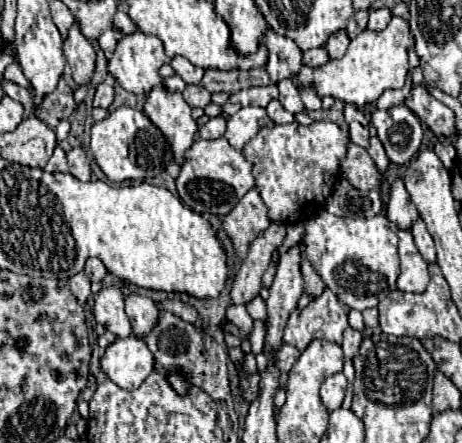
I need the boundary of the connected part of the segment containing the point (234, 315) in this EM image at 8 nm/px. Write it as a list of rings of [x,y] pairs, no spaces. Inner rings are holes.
[[[229,304],[229,308],[227,308],[227,320],[229,322],[233,322],[235,326],[239,326],[245,334],[251,330],[251,326],[253,326],[253,320],[251,320],[251,316],[247,314],[247,310],[245,310],[245,306],[241,304],[241,306],[237,306],[237,304]]]

